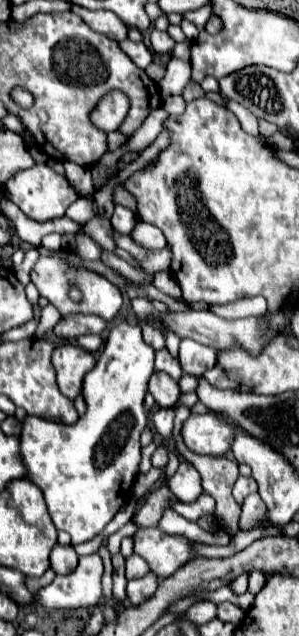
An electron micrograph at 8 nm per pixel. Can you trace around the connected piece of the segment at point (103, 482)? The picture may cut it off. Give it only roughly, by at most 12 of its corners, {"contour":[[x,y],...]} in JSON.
{"contour":[[115,325],[63,425],[27,415],[25,479],[73,545],[141,463],[155,351]]}

